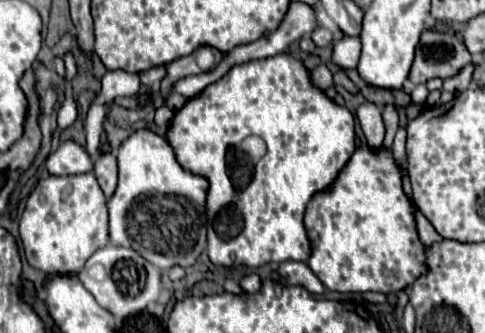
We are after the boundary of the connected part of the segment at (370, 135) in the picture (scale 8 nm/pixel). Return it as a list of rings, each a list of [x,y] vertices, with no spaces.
[[[364,102],[360,108],[358,108],[358,120],[360,120],[360,126],[364,130],[364,136],[366,136],[366,144],[374,150],[378,150],[382,146],[382,140],[384,140],[384,122],[382,122],[382,110],[376,106],[376,104],[370,104],[370,102]]]

